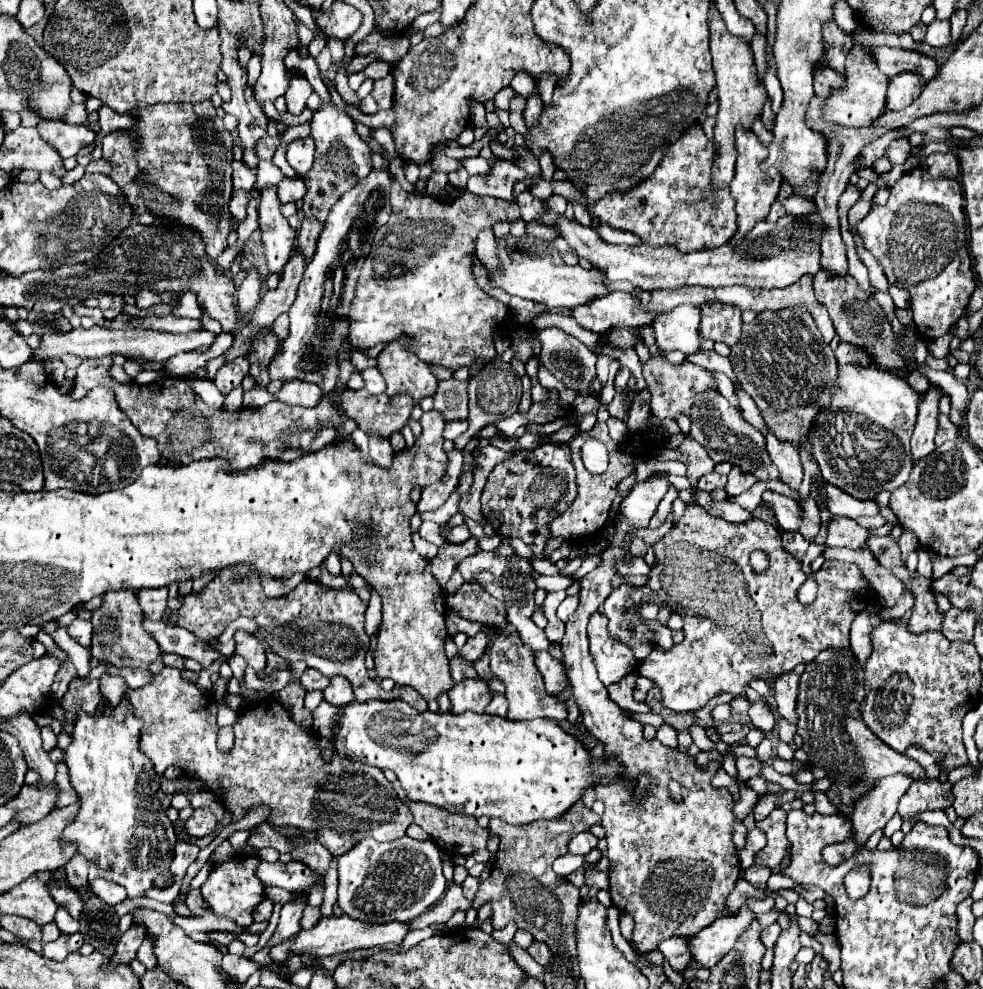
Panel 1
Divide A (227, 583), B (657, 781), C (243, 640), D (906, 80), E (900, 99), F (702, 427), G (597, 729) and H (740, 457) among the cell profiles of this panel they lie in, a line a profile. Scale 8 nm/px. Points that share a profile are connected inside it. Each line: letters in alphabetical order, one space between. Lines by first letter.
A
B G
C
D E
F H

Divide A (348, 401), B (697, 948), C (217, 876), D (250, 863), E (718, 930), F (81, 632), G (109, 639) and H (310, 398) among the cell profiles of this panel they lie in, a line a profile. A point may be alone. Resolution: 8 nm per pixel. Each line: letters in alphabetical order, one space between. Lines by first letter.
A
B E
C D
F
G
H

